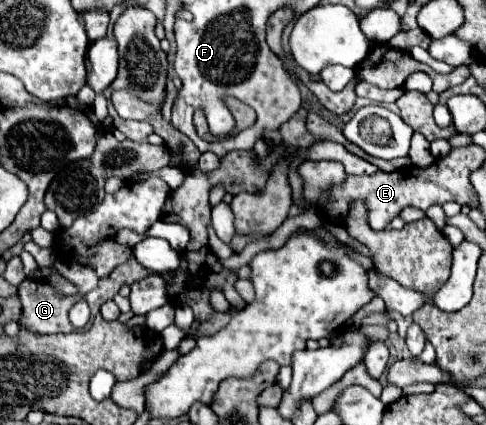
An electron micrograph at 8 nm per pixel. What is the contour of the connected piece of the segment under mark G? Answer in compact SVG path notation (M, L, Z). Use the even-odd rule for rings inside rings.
M28 279L18 287L24 313L20 325L36 333L72 333L76 331L68 319L70 307L78 295L62 295L48 283L28 285Z

